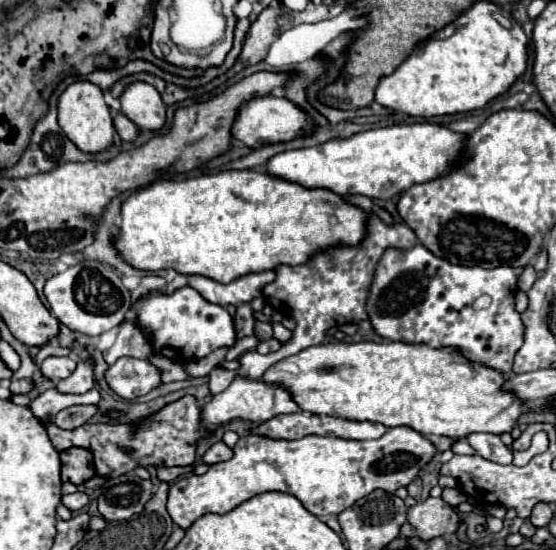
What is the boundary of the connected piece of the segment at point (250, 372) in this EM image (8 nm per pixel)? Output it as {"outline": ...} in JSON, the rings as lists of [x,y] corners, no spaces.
{"outline":[[[373,211],[367,215],[367,235],[357,243],[357,245],[331,245],[315,255],[303,265],[279,265],[275,267],[275,281],[271,281],[263,293],[269,305],[277,309],[279,313],[285,313],[287,317],[297,321],[297,327],[293,331],[293,337],[281,345],[279,351],[261,355],[257,351],[247,351],[245,355],[239,357],[239,369],[237,371],[227,371],[221,367],[215,367],[209,373],[209,391],[221,393],[231,385],[235,377],[247,377],[247,379],[259,379],[273,363],[291,357],[299,353],[301,349],[307,349],[311,345],[319,345],[325,339],[327,331],[331,327],[345,325],[345,323],[359,323],[367,319],[365,313],[365,301],[369,293],[369,285],[373,281],[373,271],[375,265],[379,263],[383,251],[387,247],[399,247],[399,249],[409,249],[417,243],[415,233],[405,225],[405,223],[393,223],[387,225],[375,215]]]}

